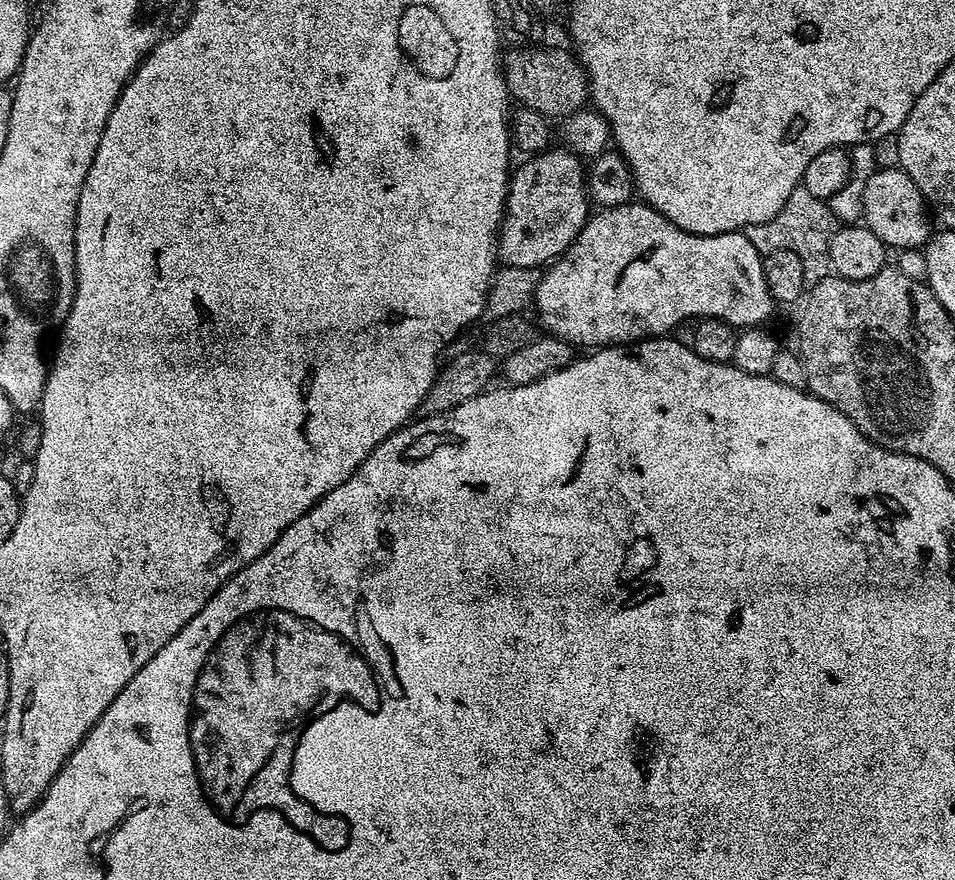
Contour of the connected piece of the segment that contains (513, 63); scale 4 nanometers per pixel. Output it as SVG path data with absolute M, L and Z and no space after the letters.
M528 46L520 48L503 57L504 81L508 87L508 95L530 110L538 110L538 114L549 118L575 116L589 103L588 73L571 51L563 52L560 48L540 48L544 46Z

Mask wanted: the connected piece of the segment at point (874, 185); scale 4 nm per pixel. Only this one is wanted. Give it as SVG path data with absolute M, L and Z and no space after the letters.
M901 167L874 171L865 182L864 192L861 194L861 206L863 227L878 234L878 238L882 238L882 242L889 249L923 249L933 235L934 228L928 225L930 205L918 190L918 186L914 186L914 182Z

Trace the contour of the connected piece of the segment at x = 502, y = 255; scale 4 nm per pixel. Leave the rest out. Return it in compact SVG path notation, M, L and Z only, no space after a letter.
M566 146L539 153L544 164L515 165L508 181L508 200L504 204L504 221L498 233L498 256L507 266L543 269L563 256L578 238L590 215L590 197L586 187L586 164L581 157Z

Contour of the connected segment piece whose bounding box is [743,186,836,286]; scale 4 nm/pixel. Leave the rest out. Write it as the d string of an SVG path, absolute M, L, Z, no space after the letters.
M799 187L790 194L786 206L779 211L774 219L762 224L751 224L743 229L746 239L758 249L761 255L792 250L802 258L807 285L822 281L831 273L829 262L830 238L836 229L836 219L829 203Z

